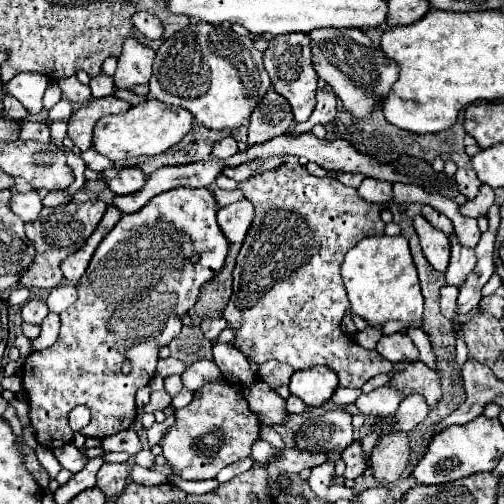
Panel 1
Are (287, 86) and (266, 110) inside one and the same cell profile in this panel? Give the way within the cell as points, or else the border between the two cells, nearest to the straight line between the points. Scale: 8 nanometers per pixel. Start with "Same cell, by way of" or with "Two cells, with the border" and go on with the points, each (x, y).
Two cells, with the border (272, 88), (282, 94), (290, 103), (294, 113), (294, 123)

